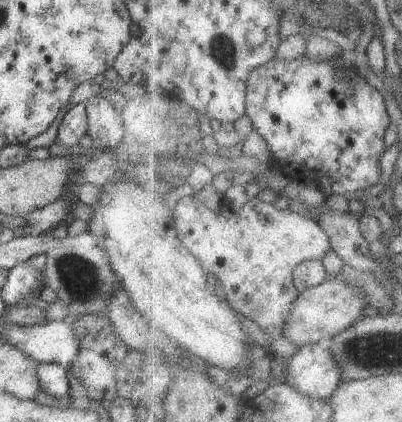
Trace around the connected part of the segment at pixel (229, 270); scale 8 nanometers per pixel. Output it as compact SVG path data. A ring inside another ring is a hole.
M257 197L236 210L227 198L221 210L212 210L199 198L182 198L180 236L224 288L235 310L255 321L272 340L283 337L285 322L302 294L294 270L307 260L325 258L333 248L331 235L315 216L279 209Z

